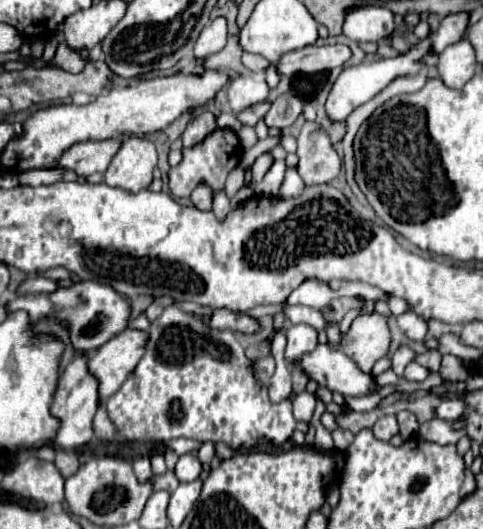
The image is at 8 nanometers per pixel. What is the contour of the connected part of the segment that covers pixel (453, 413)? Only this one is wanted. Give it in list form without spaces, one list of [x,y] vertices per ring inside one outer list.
[[[444,400],[438,408],[436,408],[436,416],[446,420],[446,422],[454,422],[464,410],[464,402],[462,400]]]

